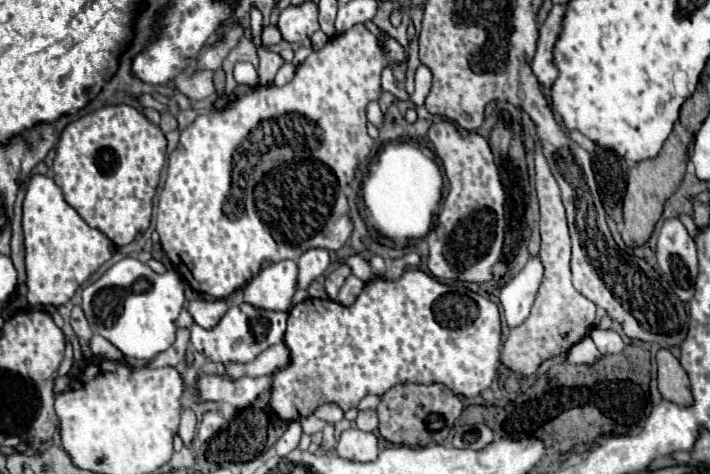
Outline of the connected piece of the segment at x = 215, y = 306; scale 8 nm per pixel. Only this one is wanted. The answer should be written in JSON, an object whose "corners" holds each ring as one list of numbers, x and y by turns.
{"corners":[[188,300,186,308,190,312,190,316,194,318,194,322,202,328,212,328,222,314,228,310,228,302,226,300,216,300,216,302,206,302,206,300]]}

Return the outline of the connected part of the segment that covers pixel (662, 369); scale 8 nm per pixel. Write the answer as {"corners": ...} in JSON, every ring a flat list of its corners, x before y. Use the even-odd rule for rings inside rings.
{"corners":[[658,350,656,362,658,362,658,390,662,398,678,406,690,406,692,404,690,380,682,364,674,358,670,350]]}

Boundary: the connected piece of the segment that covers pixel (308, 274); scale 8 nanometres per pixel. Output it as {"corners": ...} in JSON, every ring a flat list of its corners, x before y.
{"corners":[[314,248,300,256,300,260,298,260,298,288,292,298,292,306,298,306,298,302,304,302,306,298,310,298,310,294,306,294,306,290,310,288,310,282,324,276,328,266,330,266,330,258,328,258,326,250]]}

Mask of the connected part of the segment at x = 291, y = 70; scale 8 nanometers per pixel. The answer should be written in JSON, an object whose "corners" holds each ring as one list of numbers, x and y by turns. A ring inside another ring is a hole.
{"corners":[[284,64,284,66,278,70,274,84,276,84,276,86,284,86,284,84,288,84,288,82,294,78,294,74,296,74,296,66,294,66,294,64]]}

